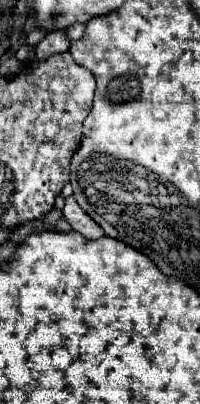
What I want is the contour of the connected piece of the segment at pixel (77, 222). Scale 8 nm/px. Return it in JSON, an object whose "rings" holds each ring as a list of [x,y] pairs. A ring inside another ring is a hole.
{"rings":[[[68,197],[68,199],[66,199],[66,205],[64,205],[62,213],[64,213],[66,221],[70,223],[72,231],[84,235],[86,239],[100,239],[100,237],[104,237],[102,227],[96,225],[96,223],[80,209],[80,205],[74,201],[74,197]]]}

